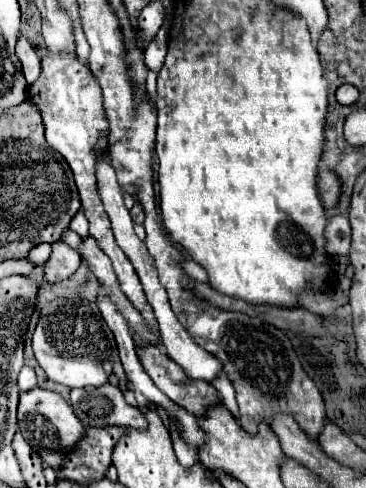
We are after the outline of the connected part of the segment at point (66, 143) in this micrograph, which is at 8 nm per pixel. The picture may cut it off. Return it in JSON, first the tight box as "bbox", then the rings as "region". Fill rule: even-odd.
{"bbox":[29,52,157,332],"region":[[[47,52],[41,58],[41,76],[39,80],[29,88],[29,100],[39,108],[41,116],[43,116],[43,124],[45,124],[45,138],[47,144],[57,150],[67,164],[73,170],[75,176],[75,184],[79,190],[79,198],[81,198],[81,208],[83,214],[89,220],[89,236],[93,236],[101,250],[111,258],[113,262],[113,270],[119,278],[121,290],[123,294],[131,300],[131,304],[135,304],[135,308],[139,308],[139,312],[143,314],[143,318],[147,320],[147,324],[151,324],[151,328],[157,332],[157,322],[153,316],[153,310],[149,308],[141,282],[131,266],[131,262],[127,260],[127,256],[123,254],[123,250],[117,246],[113,232],[111,232],[111,224],[109,218],[103,210],[103,204],[99,200],[97,194],[97,182],[95,182],[95,152],[93,152],[93,144],[97,140],[97,136],[109,128],[107,120],[105,120],[105,112],[103,112],[103,100],[101,100],[101,88],[97,84],[97,80],[93,78],[93,74],[87,70],[87,66],[83,66],[75,54],[69,52]]]}

